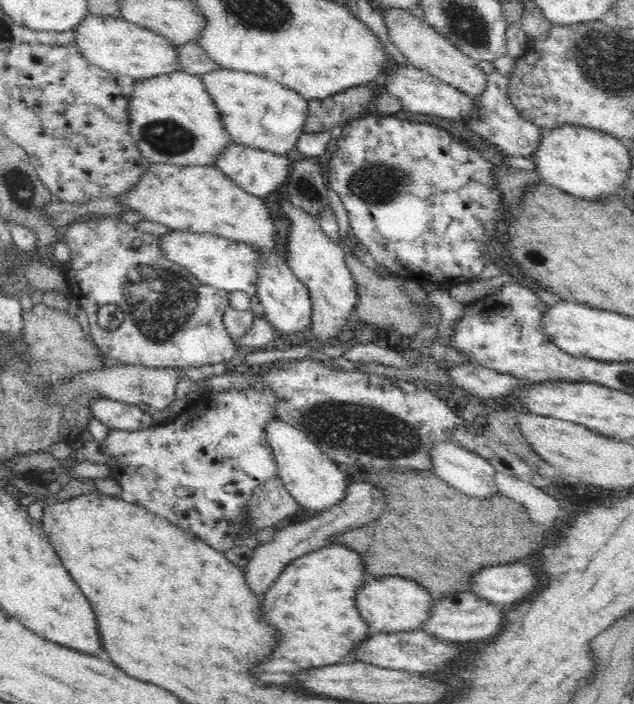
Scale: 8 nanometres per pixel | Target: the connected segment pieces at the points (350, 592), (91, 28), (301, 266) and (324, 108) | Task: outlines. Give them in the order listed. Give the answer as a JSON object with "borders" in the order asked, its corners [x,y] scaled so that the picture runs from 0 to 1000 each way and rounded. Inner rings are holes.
{"borders":[[[[517,773],[513,777],[461,794],[438,817],[435,827],[413,844],[413,881],[429,886],[438,901],[438,918],[429,935],[413,938],[397,955],[473,955],[492,946],[517,946],[552,936],[560,918],[585,901],[582,889],[568,875],[560,857],[563,838],[577,830],[576,801],[569,790],[549,776]]],[[[139,17],[115,43],[120,47],[118,63],[129,80],[137,82],[142,91],[164,99],[213,111],[215,115],[282,99],[278,65],[254,50],[210,31],[192,26],[156,24]]],[[[442,281],[442,298],[457,313],[457,328],[451,341],[451,372],[467,395],[487,409],[494,432],[491,469],[500,480],[498,491],[524,483],[533,486],[533,474],[543,467],[557,466],[565,455],[560,452],[560,432],[565,413],[560,395],[544,371],[544,361],[533,345],[527,345],[509,328],[502,310],[461,290],[454,283]]],[[[577,121],[552,124],[517,139],[489,141],[486,162],[478,176],[479,189],[517,186],[524,179],[546,175],[573,165],[585,155],[590,139]]]]}

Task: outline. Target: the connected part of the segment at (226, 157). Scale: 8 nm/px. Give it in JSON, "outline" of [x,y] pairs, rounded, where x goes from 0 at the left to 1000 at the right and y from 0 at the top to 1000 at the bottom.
{"outline":[[[372,203],[356,209],[355,214],[350,214],[336,230],[336,234],[363,253],[369,263],[404,280],[424,278],[437,267],[448,266],[457,247],[456,233],[457,229],[451,220],[399,212]]]}

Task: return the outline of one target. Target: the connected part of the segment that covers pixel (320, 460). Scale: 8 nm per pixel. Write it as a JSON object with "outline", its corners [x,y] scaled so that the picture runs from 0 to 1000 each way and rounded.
{"outline":[[[440,595],[418,605],[418,621],[437,656],[442,682],[473,719],[509,726],[539,713],[546,705],[546,679],[533,668],[533,659],[522,655],[524,648],[508,642],[475,611]]]}

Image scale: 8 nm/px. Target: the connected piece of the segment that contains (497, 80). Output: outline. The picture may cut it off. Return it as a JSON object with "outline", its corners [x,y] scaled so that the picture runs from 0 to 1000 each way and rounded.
{"outline":[[[782,101],[770,105],[765,129],[760,136],[748,139],[756,166],[743,170],[741,183],[754,193],[760,193],[763,199],[770,199],[773,205],[779,205],[785,213],[798,220],[833,224],[852,205],[855,182],[823,166],[804,145],[800,138],[801,115],[795,107]]]}

